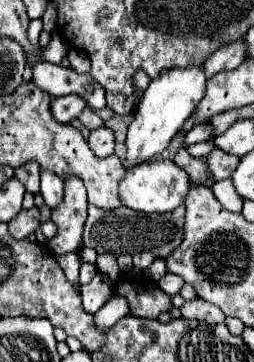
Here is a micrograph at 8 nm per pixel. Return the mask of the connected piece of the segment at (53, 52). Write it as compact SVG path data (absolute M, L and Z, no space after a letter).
M58 31L52 33L52 41L50 45L42 51L42 57L44 61L50 61L50 63L60 63L62 57L68 53L68 45L58 37Z

